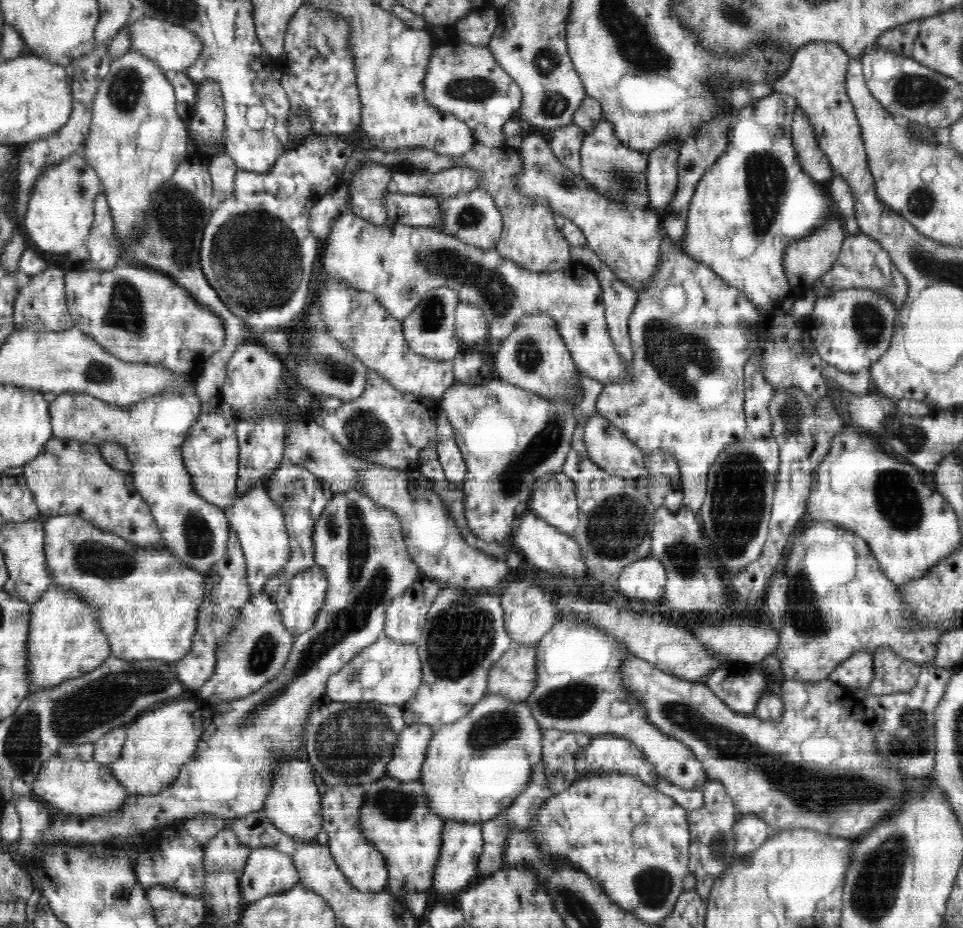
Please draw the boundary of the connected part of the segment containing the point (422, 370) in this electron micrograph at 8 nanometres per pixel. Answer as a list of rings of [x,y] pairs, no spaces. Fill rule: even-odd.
[[[326,274],[323,287],[321,288],[321,295],[319,296],[319,309],[328,334],[331,334],[332,338],[339,340],[342,346],[346,346],[348,350],[352,351],[356,359],[360,359],[370,371],[374,371],[380,377],[386,379],[396,390],[403,391],[404,393],[420,394],[440,402],[446,390],[455,384],[451,362],[430,360],[412,353],[403,335],[401,320],[393,317],[375,299],[372,293],[352,289],[350,285],[346,285],[346,281]]]

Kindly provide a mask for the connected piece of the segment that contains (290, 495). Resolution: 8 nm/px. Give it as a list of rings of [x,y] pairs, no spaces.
[[[286,458],[280,463],[280,466],[275,471],[272,471],[265,480],[264,488],[267,490],[271,500],[280,506],[282,514],[284,515],[284,523],[286,523],[286,531],[290,537],[290,558],[284,564],[284,568],[274,574],[264,586],[261,592],[270,595],[273,598],[276,589],[285,582],[292,580],[299,572],[314,566],[314,526],[318,522],[318,518],[324,508],[328,506],[333,494],[323,488],[321,480],[313,475],[307,468],[298,466]]]

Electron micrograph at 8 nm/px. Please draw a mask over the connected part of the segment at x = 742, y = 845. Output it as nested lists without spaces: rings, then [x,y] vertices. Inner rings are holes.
[[[746,815],[737,819],[732,831],[737,840],[737,856],[744,856],[757,850],[772,833],[769,826],[756,815]]]

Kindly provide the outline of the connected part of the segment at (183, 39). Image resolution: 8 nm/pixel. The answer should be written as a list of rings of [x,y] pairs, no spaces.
[[[142,18],[130,24],[129,36],[131,41],[130,51],[138,51],[152,59],[160,68],[167,71],[184,72],[198,60],[204,48],[200,37],[182,25],[166,22],[158,18]]]

